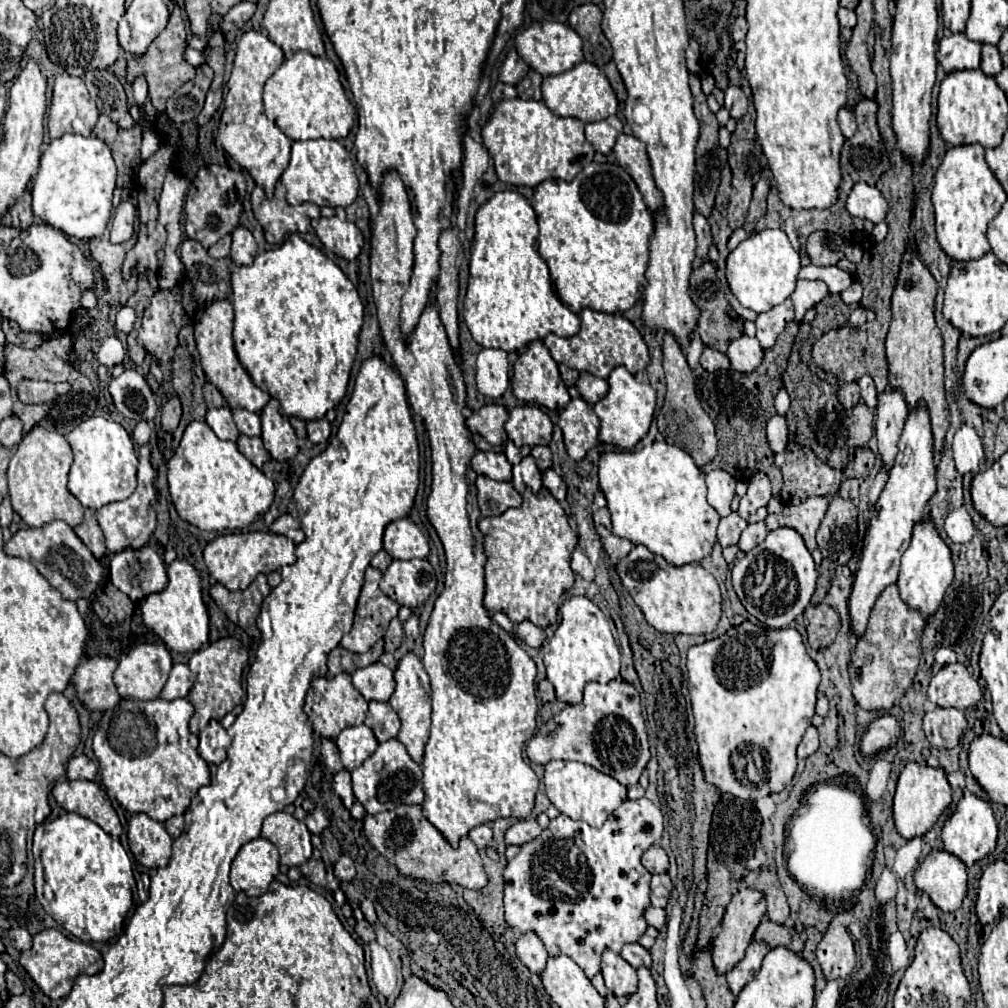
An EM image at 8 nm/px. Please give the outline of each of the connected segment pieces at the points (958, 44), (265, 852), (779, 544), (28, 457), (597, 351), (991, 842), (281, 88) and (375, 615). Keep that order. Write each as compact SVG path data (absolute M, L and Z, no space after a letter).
M958 32L940 40L936 58L944 72L950 74L966 68L980 68L980 50L980 42L972 42L962 32Z
M256 838L250 840L248 844L244 844L236 858L232 860L232 868L230 868L230 884L236 892L246 892L248 896L262 896L268 890L268 884L277 876L280 868L280 852L274 844L270 844L266 838Z
M794 528L770 530L766 540L746 552L732 568L732 586L748 610L768 628L786 628L792 620L800 618L816 588L816 564L802 536Z
M36 426L24 436L8 466L8 488L14 512L18 512L28 526L42 526L54 520L62 520L72 528L82 524L84 506L66 488L70 466L72 448L62 434Z
M584 308L580 312L580 320L582 320L582 326L578 334L570 338L560 338L550 334L544 338L546 348L550 350L552 358L558 364L574 368L578 372L590 372L598 378L608 378L608 374L616 366L624 366L630 374L640 374L650 364L648 346L640 330L628 318L620 314L606 314L606 312L596 312L592 308Z
M972 794L964 796L958 802L956 812L946 820L946 824L942 828L944 850L954 854L956 858L960 858L966 866L972 866L978 860L982 860L984 856L988 856L990 852L994 852L996 836L998 836L998 826L996 826L996 820L994 820L994 814L992 814L988 802L984 802Z
M296 52L292 58L284 60L282 66L268 78L264 86L264 112L274 118L276 126L290 140L312 140L312 138L346 138L354 124L354 108L340 84L340 76L336 66L328 58L318 58L308 52Z
M366 568L354 626L340 642L340 646L350 652L368 652L386 634L390 620L398 616L400 606L378 588L380 578L382 572L378 568Z

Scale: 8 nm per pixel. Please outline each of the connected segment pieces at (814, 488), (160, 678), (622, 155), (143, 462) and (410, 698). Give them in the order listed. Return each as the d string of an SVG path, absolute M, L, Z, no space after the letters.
M790 442L784 452L776 454L776 464L780 466L782 476L784 476L782 500L786 504L800 504L808 496L834 496L840 488L840 482L842 482L842 472L840 470L830 468L810 448L804 448L796 442Z
M136 644L132 650L118 658L118 668L114 672L114 684L124 700L154 700L160 696L168 674L172 668L170 652L164 644Z
M622 134L614 146L614 156L616 156L618 164L634 178L640 194L644 196L648 210L652 214L658 212L658 208L662 208L662 192L658 192L658 188L654 188L654 176L650 172L646 144L642 144L634 136Z
M148 444L140 446L138 450L138 488L134 494L122 502L110 502L96 512L98 524L106 536L106 550L110 554L122 552L126 548L142 548L156 528L156 490L154 490L154 470L150 466L151 447Z
M408 652L396 666L394 670L394 680L396 680L396 690L390 698L390 706L396 710L402 726L398 732L398 740L406 746L408 754L420 762L424 756L424 746L428 740L428 732L430 732L430 680L424 678L424 666L420 662L420 658L414 652Z

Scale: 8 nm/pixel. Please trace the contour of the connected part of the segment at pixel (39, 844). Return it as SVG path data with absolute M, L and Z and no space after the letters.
M62 814L58 816L56 820L52 822L42 822L36 826L36 832L34 832L34 846L32 846L32 854L34 854L34 887L35 897L38 898L38 902L42 904L42 908L64 928L68 930L70 934L74 934L76 938L80 938L82 942L104 942L104 940L110 940L114 936L120 936L122 930L124 930L124 924L126 924L126 918L128 918L130 910L134 909L133 895L131 879L134 878L133 874L133 862L129 855L126 854L126 850L122 848L120 842L116 842L112 836L108 836L98 824L94 824L92 820L88 818L82 818L78 814Z

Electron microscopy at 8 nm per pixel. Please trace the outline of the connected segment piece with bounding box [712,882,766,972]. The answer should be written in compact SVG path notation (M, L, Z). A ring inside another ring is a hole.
M742 882L738 894L728 904L726 914L722 918L722 924L720 924L720 930L718 930L718 934L712 942L712 960L714 960L714 966L716 966L718 972L728 972L730 968L734 968L736 962L742 960L744 950L750 944L750 940L754 936L754 930L758 928L764 914L766 914L766 900L764 900L762 892L758 892L754 888L748 888Z

